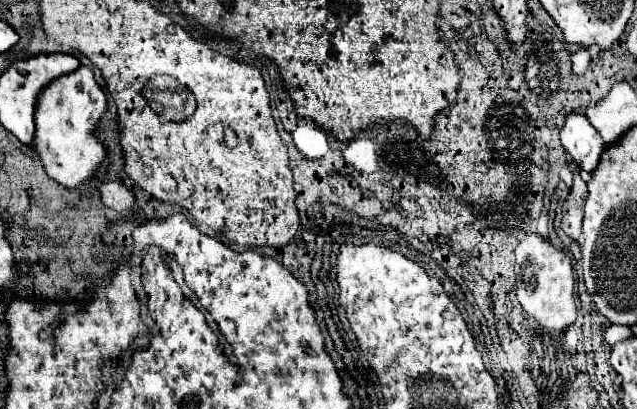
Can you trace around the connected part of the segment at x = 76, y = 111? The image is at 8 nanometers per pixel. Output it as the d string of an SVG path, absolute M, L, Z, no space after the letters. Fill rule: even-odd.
M79 67L77 71L59 77L49 87L45 87L37 99L35 111L35 141L33 147L39 153L45 173L67 189L75 189L81 181L95 175L103 159L107 157L107 147L97 137L97 125L107 111L107 97L97 85L93 71L89 67Z

